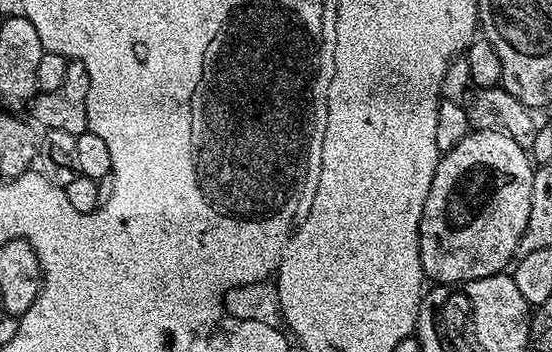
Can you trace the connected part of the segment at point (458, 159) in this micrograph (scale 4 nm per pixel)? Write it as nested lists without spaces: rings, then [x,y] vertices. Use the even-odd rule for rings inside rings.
[[[471,130],[457,148],[440,157],[437,172],[433,172],[433,184],[429,184],[429,196],[423,205],[419,225],[423,273],[432,283],[458,284],[477,280],[502,274],[512,265],[525,224],[529,224],[529,204],[533,196],[536,167],[531,166],[527,154],[528,151],[519,146],[517,140],[499,130]]]

